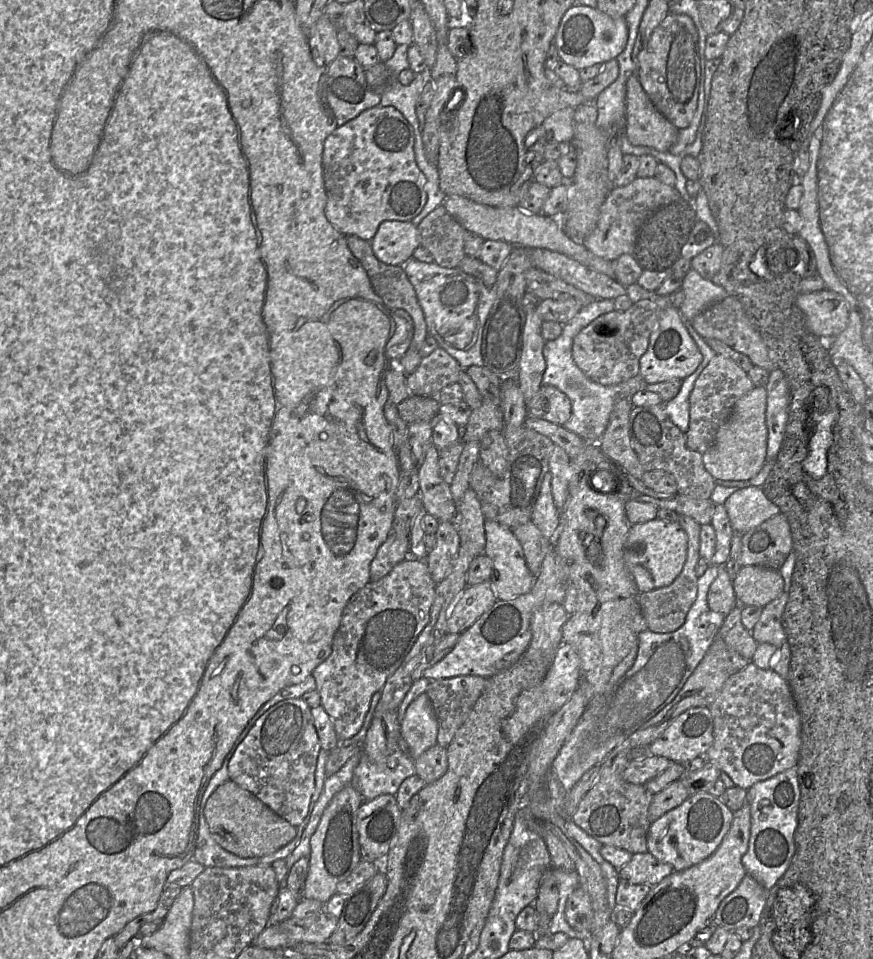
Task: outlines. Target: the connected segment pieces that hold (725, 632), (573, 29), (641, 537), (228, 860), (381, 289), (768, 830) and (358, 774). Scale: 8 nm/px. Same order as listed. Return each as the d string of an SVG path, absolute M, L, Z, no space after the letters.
M738 604L724 618L717 636L723 639L729 648L751 661L758 643L742 623L742 607Z
M575 4L562 17L553 42L560 59L580 70L615 59L624 50L627 39L625 17L612 18L596 7Z
M658 517L631 525L625 542L625 563L640 593L670 585L681 573L687 557L687 534L679 522Z
M201 810L200 826L196 840L196 847L191 860L198 862L206 868L211 867L246 867L258 865L271 865L279 859L286 859L299 844L302 833L309 822L309 815L298 825L295 838L276 852L262 857L242 858L222 848L211 836L209 827Z
M347 235L346 242L352 254L366 271L374 291L382 299L392 317L410 317L412 320L413 333L411 336L410 346L406 353L397 362L395 362L395 365L405 375L409 375L417 369L422 360L419 351L422 343L428 336L424 314L417 301L415 290L404 272L403 266L388 265L378 260L372 251L370 241L363 240L354 235Z
M792 767L747 789L751 810L749 846L742 857L748 875L753 876L767 891L787 871L796 850L794 833L797 827L800 786L797 769Z
M400 750L393 754L397 759L394 768L386 764L374 764L362 755L356 766L351 785L356 788L365 801L384 794L395 795L401 783L416 774L414 760Z

